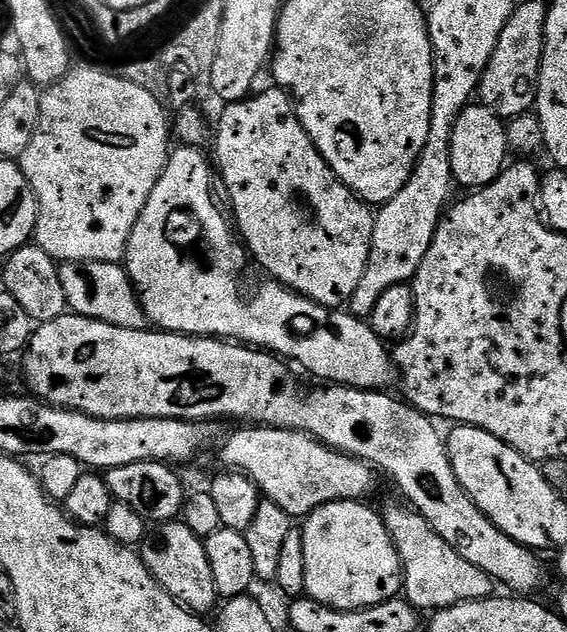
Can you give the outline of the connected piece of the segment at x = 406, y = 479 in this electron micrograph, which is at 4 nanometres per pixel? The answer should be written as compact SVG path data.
M73 314L47 324L38 324L33 329L25 356L26 365L22 372L35 392L31 393L52 408L69 408L71 412L83 412L101 420L164 418L218 422L221 416L227 416L230 420L242 420L238 422L249 422L254 426L305 432L337 452L357 456L375 469L383 468L394 479L395 486L406 495L405 503L420 513L428 526L432 526L432 530L436 530L436 534L440 534L440 538L444 538L444 542L448 542L448 546L452 546L464 562L472 562L472 566L484 570L491 580L506 584L514 594L534 594L542 584L542 564L534 557L537 555L508 538L508 534L498 529L460 486L446 452L443 433L434 429L435 421L397 395L385 396L387 393L382 390L341 386L326 386L322 387L326 389L314 388L305 392L298 388L292 377L286 376L287 365L265 350L227 342L222 338L184 336L181 332L128 330Z

